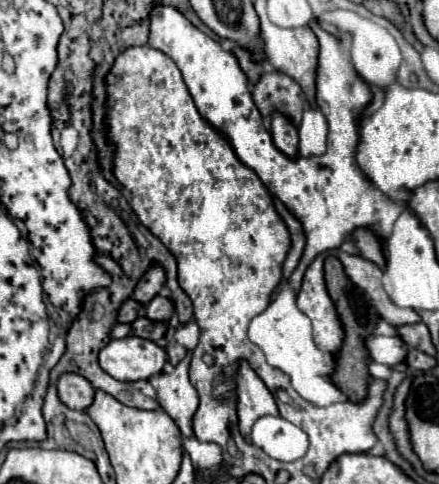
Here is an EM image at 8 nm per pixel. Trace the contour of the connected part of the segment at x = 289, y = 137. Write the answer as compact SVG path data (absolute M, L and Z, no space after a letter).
M280 112L272 114L272 136L278 150L282 150L290 158L298 156L298 130Z

